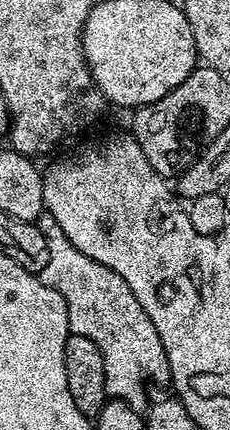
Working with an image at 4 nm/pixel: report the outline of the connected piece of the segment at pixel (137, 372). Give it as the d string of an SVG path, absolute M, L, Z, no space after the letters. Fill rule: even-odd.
M47 213L41 215L38 225L46 237L46 245L50 245L50 261L46 261L46 269L40 271L40 280L50 289L62 293L68 310L69 332L73 335L90 337L90 341L94 341L98 345L106 369L105 396L108 399L121 399L135 411L143 412L150 403L148 382L167 384L172 377L166 349L162 349L162 337L158 337L158 329L154 329L154 321L150 321L150 317L146 317L146 313L142 309L142 305L138 305L130 285L126 285L126 281L122 281L122 277L118 277L118 273L114 273L114 269L106 269L106 265L86 257L86 253L82 253L64 236L58 221L54 221L52 215Z

